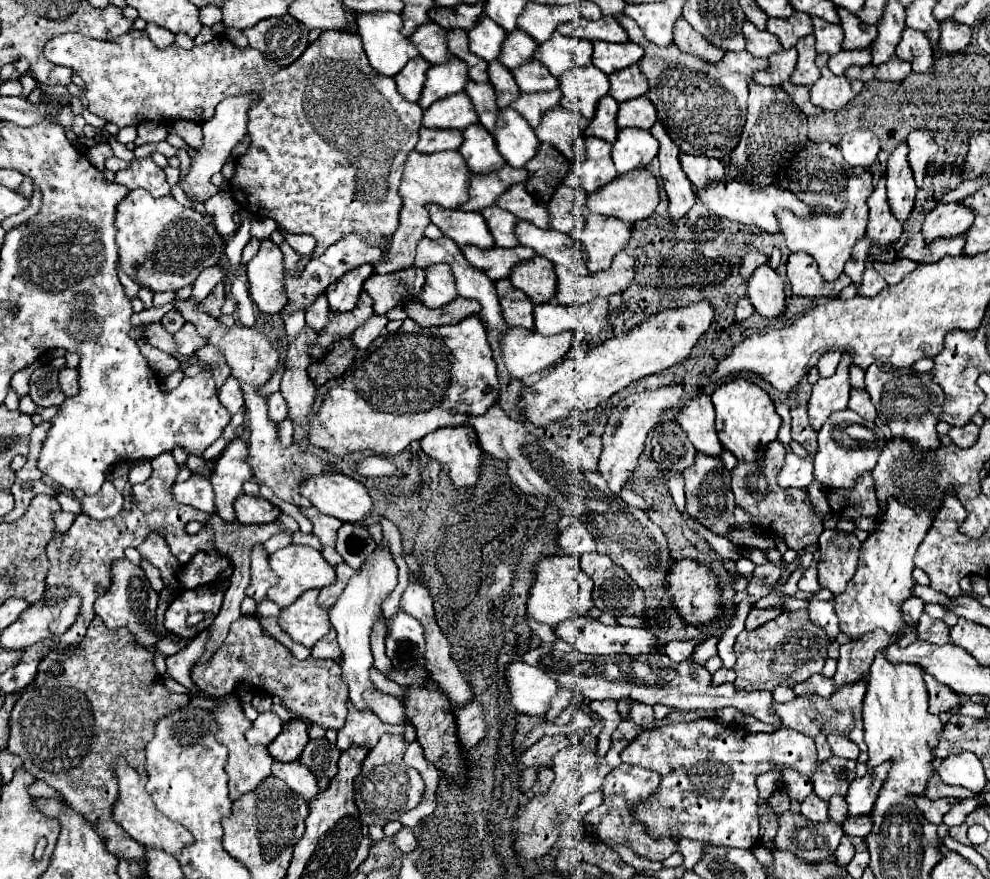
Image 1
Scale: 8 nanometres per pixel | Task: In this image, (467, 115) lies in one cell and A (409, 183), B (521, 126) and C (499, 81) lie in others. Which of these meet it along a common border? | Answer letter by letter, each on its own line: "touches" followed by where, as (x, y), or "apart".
A: apart
B: apart
C: apart

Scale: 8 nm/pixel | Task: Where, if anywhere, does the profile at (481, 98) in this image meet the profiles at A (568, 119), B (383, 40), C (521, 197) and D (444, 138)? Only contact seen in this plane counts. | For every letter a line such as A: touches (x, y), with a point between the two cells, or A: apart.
A: apart
B: apart
C: apart
D: apart

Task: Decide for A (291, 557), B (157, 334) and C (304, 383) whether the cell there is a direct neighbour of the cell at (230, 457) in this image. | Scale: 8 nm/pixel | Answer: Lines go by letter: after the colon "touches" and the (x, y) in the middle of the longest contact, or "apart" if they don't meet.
A: apart
B: apart
C: apart

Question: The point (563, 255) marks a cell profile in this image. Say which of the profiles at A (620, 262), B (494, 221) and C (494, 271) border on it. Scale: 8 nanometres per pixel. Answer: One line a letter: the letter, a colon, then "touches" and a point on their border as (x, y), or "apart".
A: touches (572, 270)
B: touches (515, 233)
C: touches (528, 246)

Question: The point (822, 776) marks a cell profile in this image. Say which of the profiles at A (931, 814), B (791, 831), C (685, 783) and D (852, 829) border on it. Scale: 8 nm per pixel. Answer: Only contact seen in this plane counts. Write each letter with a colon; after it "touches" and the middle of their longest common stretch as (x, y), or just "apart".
A: apart
B: apart
C: touches (814, 770)
D: apart

